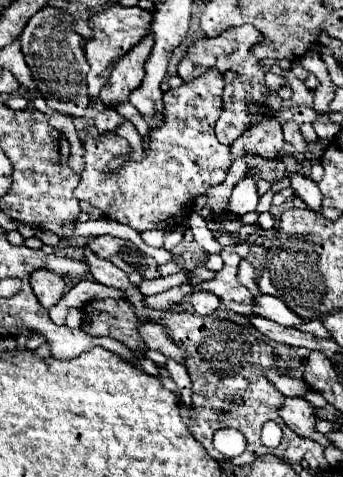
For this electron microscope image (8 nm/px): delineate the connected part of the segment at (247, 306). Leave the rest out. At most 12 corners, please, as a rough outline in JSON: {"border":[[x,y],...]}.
{"border":[[225,246],[223,270],[199,288],[217,294],[229,310],[255,316],[253,294],[235,278],[241,256]]}

